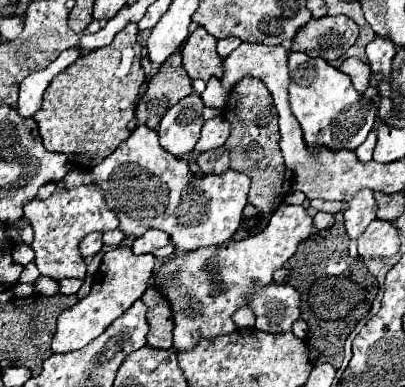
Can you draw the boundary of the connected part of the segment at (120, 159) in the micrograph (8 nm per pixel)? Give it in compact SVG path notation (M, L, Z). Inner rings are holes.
M137 126L99 166L93 170L69 171L57 188L69 189L84 184L97 184L103 188L107 206L117 210L121 220L119 228L125 236L137 238L147 230L157 228L167 232L175 242L175 248L183 252L209 244L223 244L235 234L241 222L241 212L247 204L251 178L233 170L227 170L221 176L191 174L185 160L165 154L157 142L155 130L149 126Z

